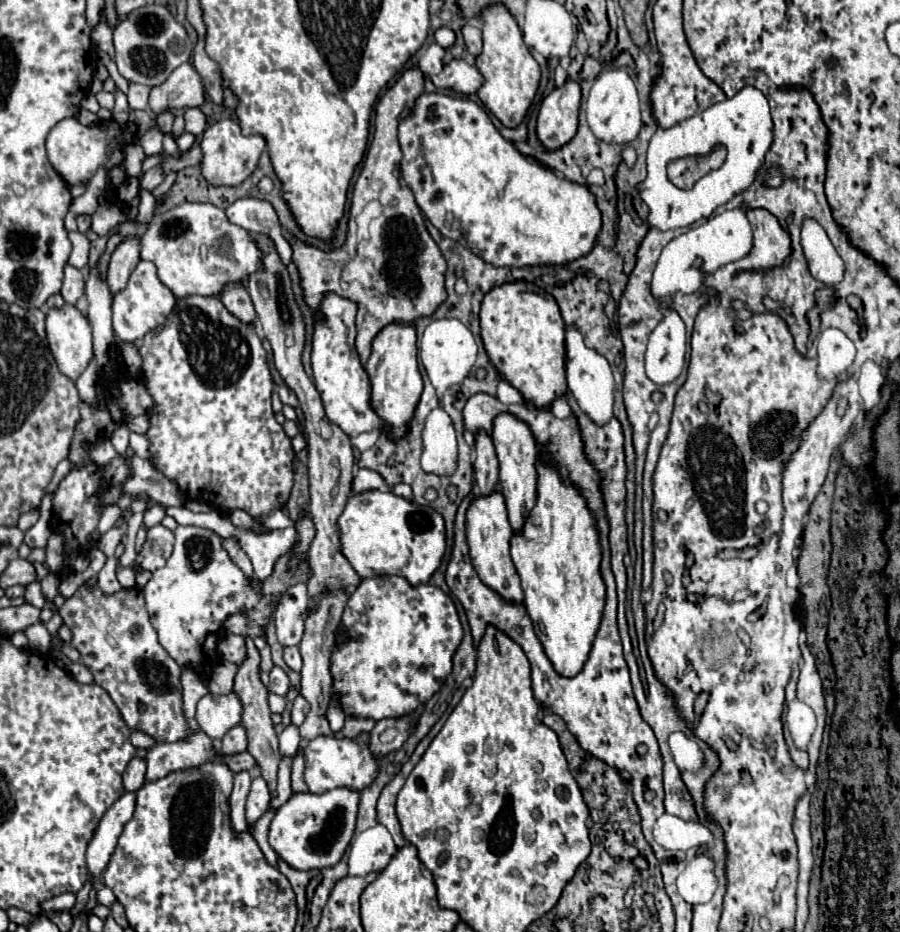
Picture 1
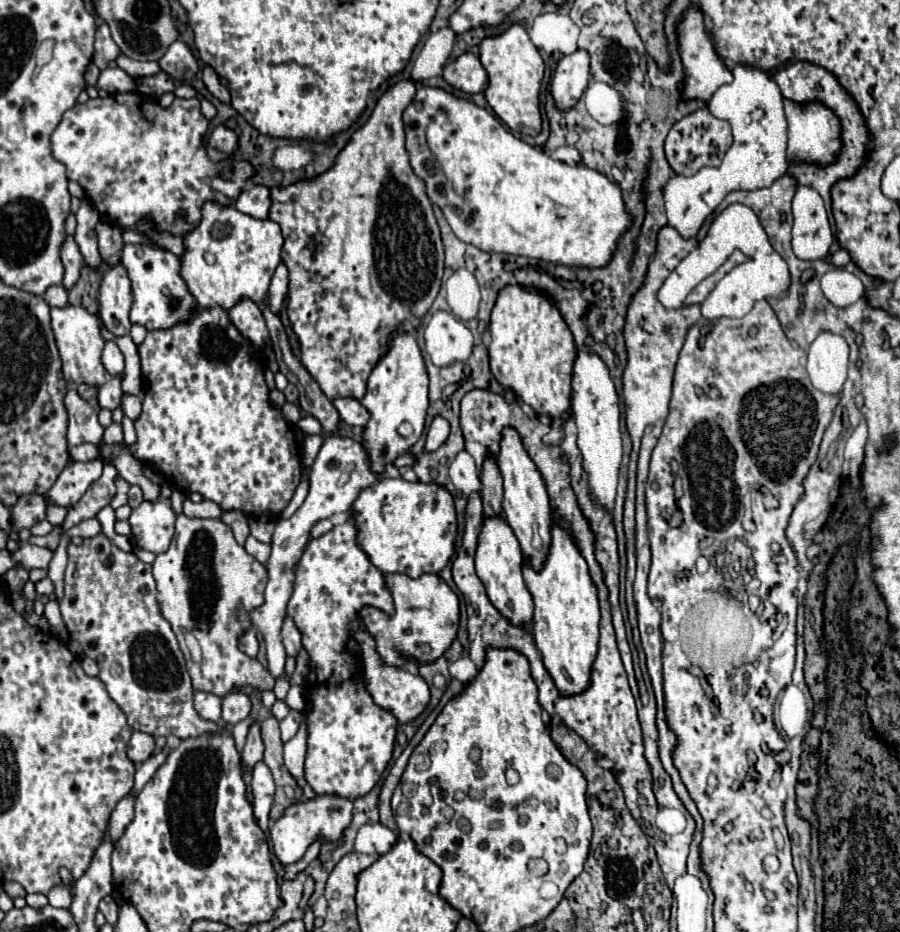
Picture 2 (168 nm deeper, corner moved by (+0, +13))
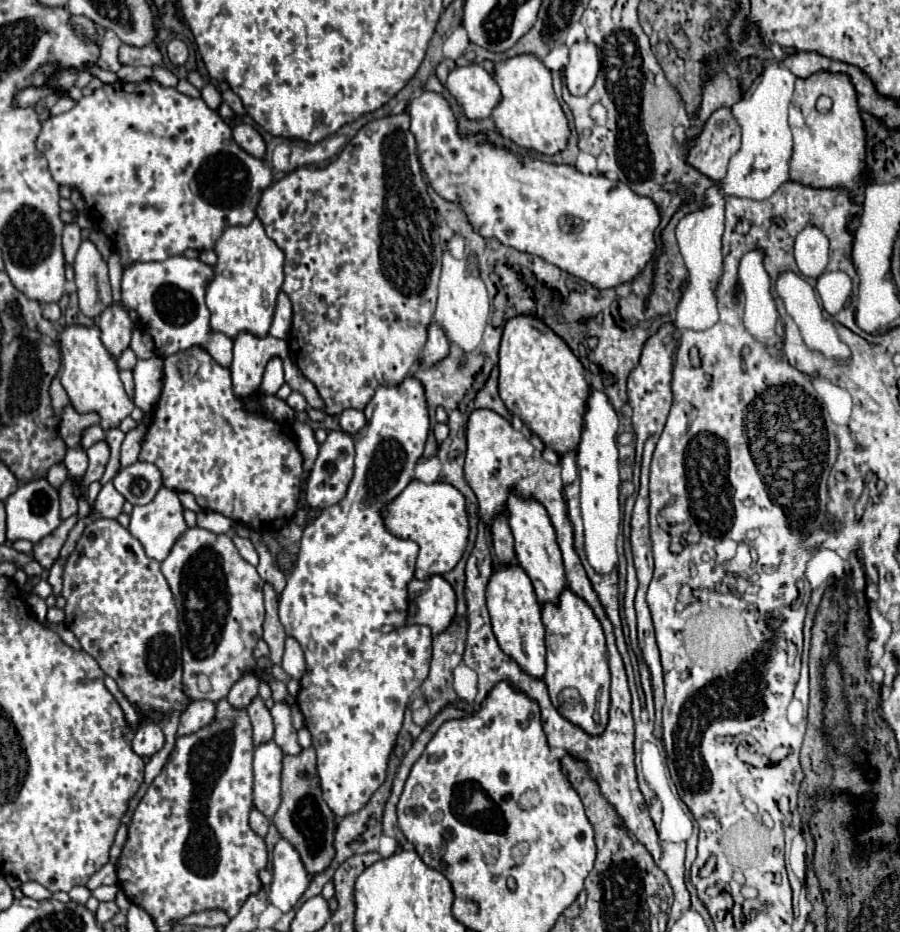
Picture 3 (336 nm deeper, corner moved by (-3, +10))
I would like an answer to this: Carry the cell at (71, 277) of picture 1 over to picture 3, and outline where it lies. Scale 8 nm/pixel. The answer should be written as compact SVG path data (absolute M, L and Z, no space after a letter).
M70 222L70 224L64 224L64 232L62 232L62 246L64 246L64 258L66 258L66 264L72 264L74 262L74 256L76 256L76 250L80 246L80 228L76 222Z

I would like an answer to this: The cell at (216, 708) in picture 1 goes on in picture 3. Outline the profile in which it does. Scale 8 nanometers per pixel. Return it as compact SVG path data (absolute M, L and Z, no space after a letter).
M208 700L190 702L190 706L182 712L180 726L178 726L178 736L192 734L192 732L208 726L208 722L212 722L214 714L216 714L216 704L214 702L208 702Z

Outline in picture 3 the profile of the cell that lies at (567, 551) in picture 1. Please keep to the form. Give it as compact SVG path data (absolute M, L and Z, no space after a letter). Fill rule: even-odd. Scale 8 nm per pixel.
M568 588L560 594L560 604L542 606L542 624L546 628L546 688L556 710L570 720L574 726L582 728L590 736L600 736L608 724L610 706L610 670L606 658L606 642L600 622L596 620L590 606L576 598ZM564 688L576 688L580 702L566 708L560 700Z

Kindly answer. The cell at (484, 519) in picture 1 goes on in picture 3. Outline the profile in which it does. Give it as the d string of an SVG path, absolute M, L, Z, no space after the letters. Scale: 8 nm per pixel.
M518 564L496 566L486 590L486 600L492 630L502 652L508 654L522 668L522 672L526 672L536 680L542 680L546 672L544 626L540 620L540 604L536 602L536 594L532 594L530 578L524 574L524 570L520 570Z

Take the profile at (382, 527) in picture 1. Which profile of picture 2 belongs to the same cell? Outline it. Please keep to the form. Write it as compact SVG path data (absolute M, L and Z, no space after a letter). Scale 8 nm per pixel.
M403 477L379 479L357 495L351 513L359 547L383 573L405 573L413 579L423 573L439 573L455 551L457 517L453 497L435 483L409 483Z

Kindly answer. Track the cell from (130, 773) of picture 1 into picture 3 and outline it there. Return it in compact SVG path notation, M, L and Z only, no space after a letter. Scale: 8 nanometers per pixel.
M152 722L140 724L140 728L136 730L134 740L132 740L132 750L138 756L152 756L162 746L164 746L164 734L162 734L160 726L158 724L152 724Z

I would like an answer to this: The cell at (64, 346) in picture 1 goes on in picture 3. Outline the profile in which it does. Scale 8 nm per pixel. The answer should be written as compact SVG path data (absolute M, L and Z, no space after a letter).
M66 326L60 332L60 350L62 350L62 386L72 402L72 408L78 414L88 414L88 412L96 412L100 416L100 428L104 432L108 432L110 428L118 428L120 422L130 416L130 412L134 410L134 402L130 400L130 396L124 390L124 384L118 376L118 366L112 360L112 356L108 354L108 350L104 348L102 340L100 340L100 330L96 326Z

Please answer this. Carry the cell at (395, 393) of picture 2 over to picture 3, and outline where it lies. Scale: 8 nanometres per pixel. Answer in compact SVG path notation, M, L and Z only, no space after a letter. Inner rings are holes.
M412 376L398 386L378 386L364 414L366 426L354 436L356 466L348 492L338 504L324 508L318 518L304 528L298 562L286 580L280 600L280 622L286 636L298 640L304 650L306 674L300 680L296 700L318 754L324 800L332 806L336 816L358 812L384 782L388 756L402 728L404 710L426 680L432 656L432 630L428 626L406 626L408 582L414 578L418 544L414 540L396 538L382 518L382 508L414 478L414 466L424 452L430 430L424 388ZM382 626L392 626L394 630L386 634Z

